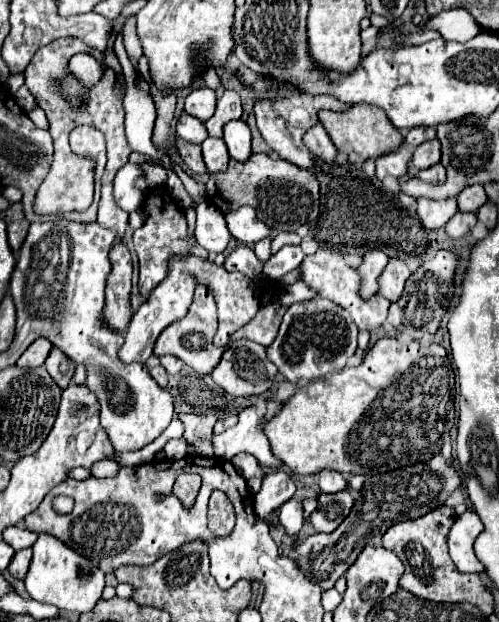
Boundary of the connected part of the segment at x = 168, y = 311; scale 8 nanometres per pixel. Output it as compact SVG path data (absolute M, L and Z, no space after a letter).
M195 256L173 258L171 266L169 266L169 276L151 292L147 302L141 304L141 308L133 314L133 318L129 322L129 328L127 328L125 342L119 348L119 360L121 362L125 362L125 364L131 364L131 362L145 364L147 362L147 358L153 354L155 340L165 330L165 326L181 320L187 314L187 310L191 306L191 300L193 300L195 280L211 286L211 290L215 292L215 300L217 300L217 308L219 308L219 330L217 330L215 342L219 346L225 346L229 342L229 336L233 332L237 332L241 326L245 326L255 316L255 312L259 310L257 288L253 284L253 280L247 278L245 274L227 272L217 264L213 264L209 260L195 258Z

